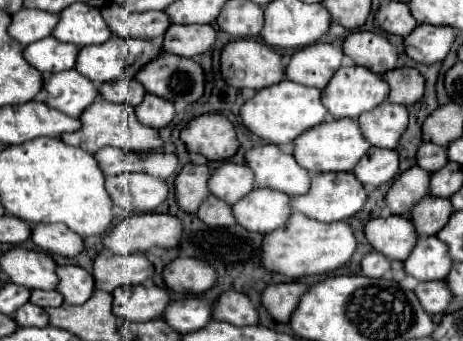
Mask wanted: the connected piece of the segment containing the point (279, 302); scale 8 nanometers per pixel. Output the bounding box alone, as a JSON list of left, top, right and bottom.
[260,283,308,323]

